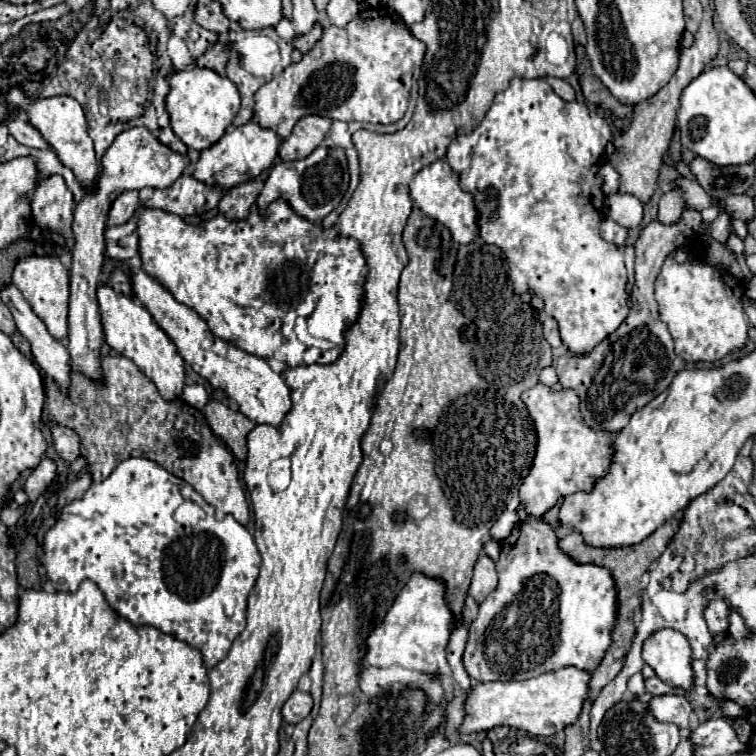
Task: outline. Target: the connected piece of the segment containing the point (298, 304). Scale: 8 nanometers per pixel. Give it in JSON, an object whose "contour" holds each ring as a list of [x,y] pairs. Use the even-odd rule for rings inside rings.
{"contour":[[[277,200],[273,202],[269,208],[267,208],[267,216],[261,218],[259,216],[259,210],[257,206],[251,208],[251,214],[247,220],[237,220],[237,222],[231,222],[227,220],[223,214],[207,220],[207,222],[201,222],[199,226],[191,226],[191,224],[185,224],[177,214],[171,214],[171,212],[165,212],[165,210],[159,210],[159,208],[147,208],[143,206],[143,202],[137,206],[137,214],[139,214],[139,220],[137,220],[137,234],[139,234],[139,256],[141,256],[141,262],[143,262],[143,270],[153,276],[159,284],[163,284],[177,302],[193,308],[205,322],[207,326],[211,328],[211,332],[215,332],[215,336],[227,340],[227,342],[233,342],[235,346],[243,348],[245,352],[251,352],[259,358],[277,358],[281,362],[285,362],[287,366],[307,366],[307,364],[331,364],[339,358],[341,354],[341,348],[331,348],[331,350],[319,350],[319,348],[307,348],[303,346],[295,332],[293,332],[293,326],[295,326],[295,318],[297,316],[309,316],[315,308],[315,300],[317,300],[317,294],[315,292],[309,292],[309,282],[313,276],[321,278],[321,282],[331,282],[331,288],[337,290],[337,294],[341,294],[341,300],[357,300],[359,306],[361,306],[361,300],[363,300],[363,282],[365,282],[365,276],[367,276],[367,264],[365,264],[365,258],[359,250],[359,242],[353,240],[353,238],[325,238],[323,236],[323,228],[315,222],[309,222],[309,220],[303,220],[301,216],[297,216],[291,206],[285,202],[285,200]]]}

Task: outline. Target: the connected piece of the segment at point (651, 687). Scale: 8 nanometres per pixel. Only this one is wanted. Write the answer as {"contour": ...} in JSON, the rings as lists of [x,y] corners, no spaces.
{"contour":[[[657,676],[647,678],[647,680],[645,680],[645,688],[647,688],[647,692],[649,692],[651,696],[661,696],[661,694],[669,694],[669,692],[673,692],[673,688],[667,686],[663,680],[659,680]]]}

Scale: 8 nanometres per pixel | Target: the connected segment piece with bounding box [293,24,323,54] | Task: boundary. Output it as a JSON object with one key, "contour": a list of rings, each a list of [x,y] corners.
{"contour":[[[315,24],[315,28],[311,30],[311,32],[307,32],[305,36],[299,36],[299,38],[295,38],[295,48],[301,52],[301,54],[307,54],[315,44],[317,44],[317,40],[321,38],[321,32],[323,32],[323,28],[321,28],[321,24]]]}

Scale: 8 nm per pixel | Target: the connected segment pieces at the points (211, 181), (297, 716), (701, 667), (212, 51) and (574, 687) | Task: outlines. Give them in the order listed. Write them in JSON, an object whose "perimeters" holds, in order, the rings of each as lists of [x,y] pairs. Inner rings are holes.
{"perimeters":[[[[249,120],[247,124],[225,132],[225,136],[217,144],[203,150],[199,160],[195,162],[193,176],[207,186],[233,188],[237,184],[257,178],[263,170],[271,168],[277,158],[279,144],[281,144],[281,140],[275,136],[275,132],[261,128],[255,120]]],[[[295,690],[295,692],[287,698],[287,702],[285,702],[283,710],[281,710],[283,720],[285,720],[287,724],[299,724],[299,722],[311,712],[311,706],[313,706],[311,694],[305,694],[305,692]]],[[[695,660],[693,662],[693,670],[695,670],[695,686],[705,686],[705,678],[707,678],[705,660]]],[[[217,42],[215,46],[211,46],[201,58],[197,58],[197,66],[201,68],[209,68],[215,70],[217,74],[225,74],[225,64],[227,64],[227,56],[229,56],[229,44]]],[[[567,666],[523,682],[479,682],[473,686],[465,702],[467,716],[463,720],[461,732],[485,732],[505,724],[525,730],[531,736],[555,736],[577,722],[583,702],[589,694],[589,680],[589,672]]]]}

